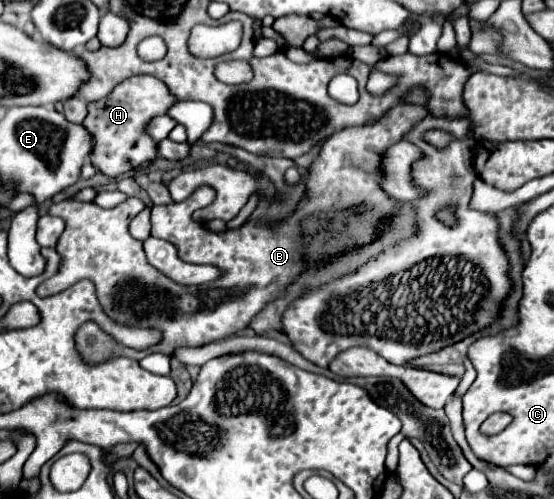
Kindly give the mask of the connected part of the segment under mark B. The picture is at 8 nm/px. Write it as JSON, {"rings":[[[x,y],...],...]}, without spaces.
{"rings":[[[395,105],[375,123],[347,127],[345,131],[331,135],[309,169],[311,173],[307,175],[307,195],[303,203],[275,233],[261,227],[257,221],[239,229],[227,229],[219,235],[205,231],[201,223],[191,219],[191,213],[200,209],[201,204],[210,204],[214,200],[215,190],[207,185],[197,187],[191,197],[181,203],[153,207],[151,231],[189,231],[185,261],[193,265],[213,265],[223,271],[219,279],[207,285],[175,283],[149,265],[141,241],[133,239],[127,231],[131,219],[145,209],[141,199],[127,199],[113,209],[69,199],[51,203],[49,215],[65,221],[65,229],[57,241],[57,251],[63,261],[59,273],[37,287],[37,295],[47,297],[49,285],[57,285],[59,281],[91,279],[103,311],[113,321],[129,327],[159,327],[159,331],[163,331],[163,339],[155,347],[147,347],[147,351],[125,351],[125,357],[137,361],[153,351],[171,355],[179,347],[201,347],[237,333],[249,325],[251,317],[259,313],[267,301],[275,299],[283,287],[307,267],[307,261],[323,261],[333,253],[369,243],[375,237],[377,223],[395,209],[393,199],[379,189],[381,153],[389,145],[399,143],[415,121],[423,117],[425,109],[419,105]]]}

